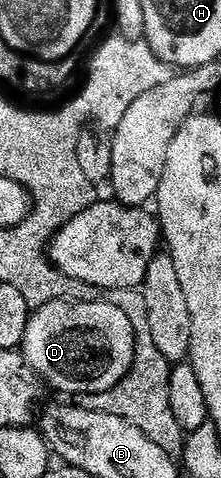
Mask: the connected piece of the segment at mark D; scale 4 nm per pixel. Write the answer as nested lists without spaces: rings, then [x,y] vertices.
[[[56,301],[46,303],[28,318],[21,354],[48,388],[56,387],[57,390],[64,391],[72,397],[96,395],[113,389],[126,380],[135,360],[135,334],[129,317],[121,313],[117,305],[109,305],[106,301],[98,303]]]

